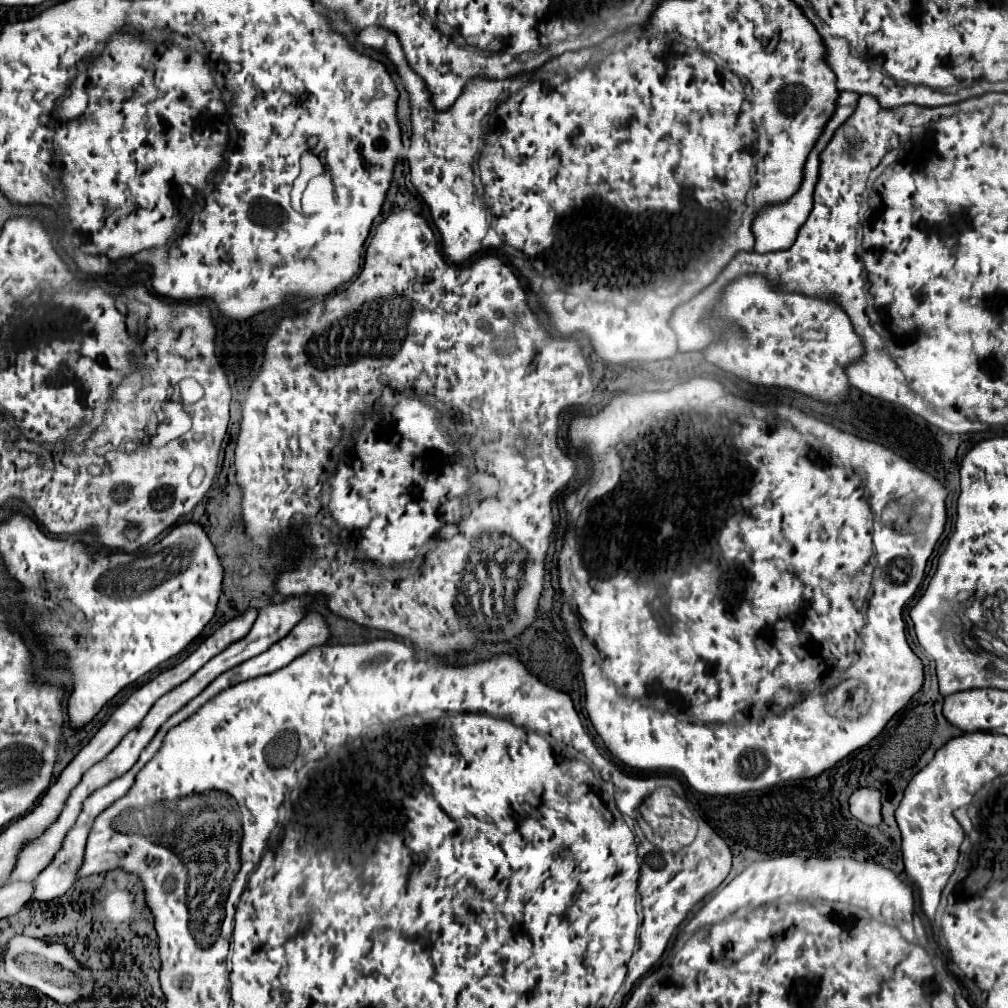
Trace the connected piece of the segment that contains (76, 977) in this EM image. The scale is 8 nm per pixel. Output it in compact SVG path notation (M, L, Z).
M15 936L5 950L5 970L9 976L19 980L21 984L35 988L59 1004L71 1006L79 1000L91 1000L95 994L95 976L83 964L77 964L77 958L65 944L49 944L37 938Z

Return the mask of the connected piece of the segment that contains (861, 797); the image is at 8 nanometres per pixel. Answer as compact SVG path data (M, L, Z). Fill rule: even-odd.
M859 788L849 798L851 814L859 822L877 826L881 822L881 792L877 788Z

